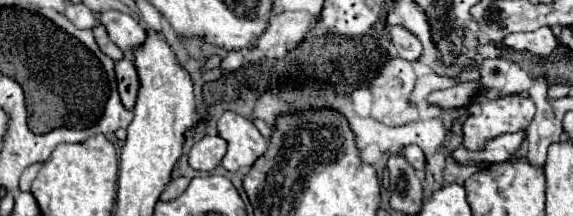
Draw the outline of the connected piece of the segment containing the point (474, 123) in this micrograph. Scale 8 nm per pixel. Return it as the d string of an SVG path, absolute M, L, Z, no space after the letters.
M502 95L480 103L480 113L468 115L462 125L462 141L466 149L482 149L488 139L504 133L516 133L534 119L536 107L530 97Z

